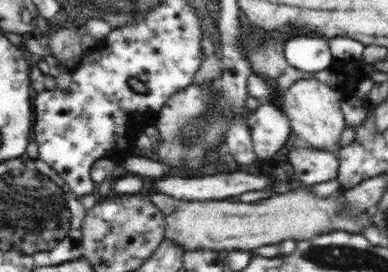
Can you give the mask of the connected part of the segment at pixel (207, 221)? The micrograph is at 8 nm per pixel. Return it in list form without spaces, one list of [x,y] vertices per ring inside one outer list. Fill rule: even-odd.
[[[303,189],[289,191],[285,195],[270,196],[269,199],[259,200],[255,205],[231,203],[228,200],[183,200],[183,203],[177,205],[177,211],[173,215],[167,215],[165,219],[165,237],[167,241],[173,241],[186,251],[203,248],[219,252],[221,249],[249,251],[261,245],[279,243],[283,239],[303,241],[315,238],[321,233],[335,231],[360,234],[369,221],[369,213],[351,219],[347,215],[339,215],[339,205],[341,193],[329,199],[319,199]]]

